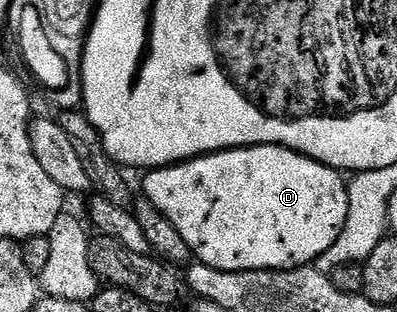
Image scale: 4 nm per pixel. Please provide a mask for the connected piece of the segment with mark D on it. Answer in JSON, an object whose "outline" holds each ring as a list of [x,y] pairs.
{"outline":[[[259,144],[253,148],[229,148],[226,152],[212,152],[209,156],[198,156],[194,160],[185,160],[182,164],[169,164],[167,168],[153,168],[143,177],[143,195],[156,207],[169,222],[186,238],[186,246],[190,246],[193,257],[206,266],[214,266],[227,272],[245,272],[246,270],[286,270],[287,268],[303,268],[315,265],[316,260],[334,242],[338,242],[338,234],[346,226],[348,217],[348,186],[345,177],[335,168],[328,168],[301,152],[291,152],[288,148],[279,148],[277,144]]]}

